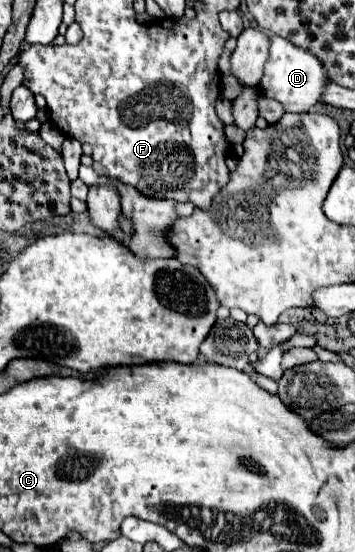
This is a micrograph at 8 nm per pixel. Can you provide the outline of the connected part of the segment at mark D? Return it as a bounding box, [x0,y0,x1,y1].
[259,35,329,113]

